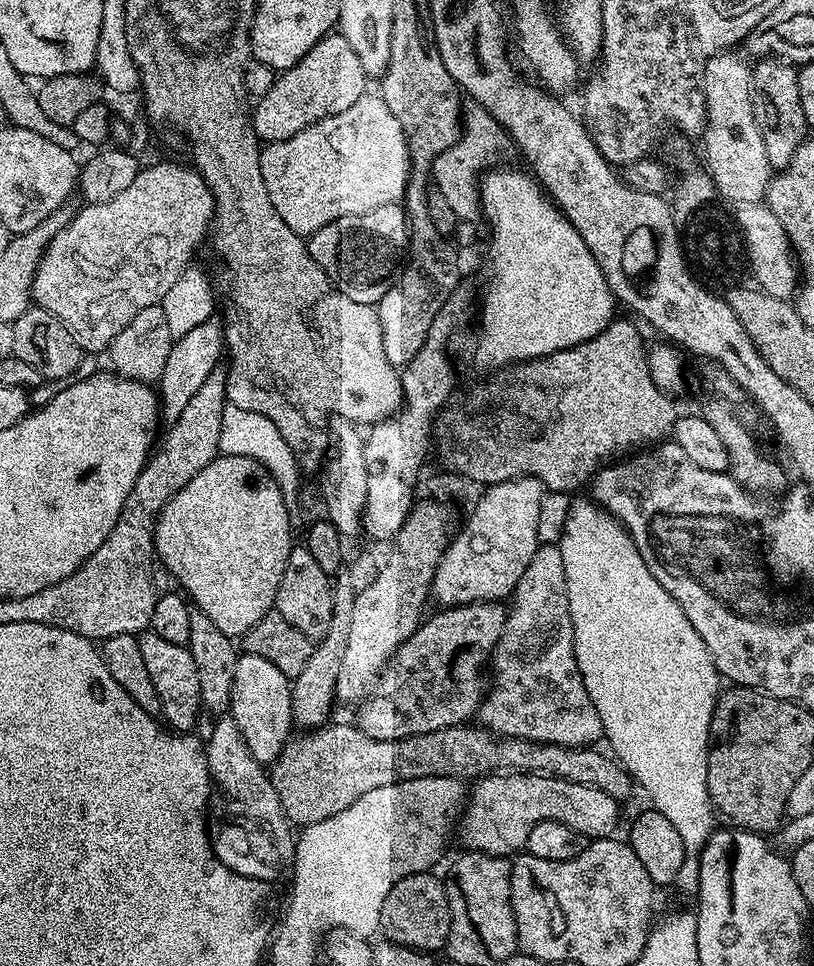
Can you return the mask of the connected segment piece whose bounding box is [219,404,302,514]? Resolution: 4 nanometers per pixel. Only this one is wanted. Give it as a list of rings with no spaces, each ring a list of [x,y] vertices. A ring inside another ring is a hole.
[[[225,405],[222,416],[221,433],[219,434],[220,452],[227,456],[250,457],[258,460],[261,465],[275,478],[283,501],[286,502],[290,514],[296,513],[298,508],[298,492],[300,490],[300,476],[302,470],[289,444],[282,438],[274,422],[256,411],[239,410],[232,405]]]

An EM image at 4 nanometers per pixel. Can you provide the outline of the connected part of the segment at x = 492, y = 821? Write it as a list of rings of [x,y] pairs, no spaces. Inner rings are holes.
[[[505,772],[488,774],[477,779],[466,796],[459,817],[459,827],[464,827],[464,845],[468,850],[485,852],[491,856],[507,856],[524,848],[530,830],[538,822],[562,822],[570,830],[589,838],[608,838],[613,835],[620,820],[621,805],[610,794],[566,782],[557,776],[541,776],[539,772]]]

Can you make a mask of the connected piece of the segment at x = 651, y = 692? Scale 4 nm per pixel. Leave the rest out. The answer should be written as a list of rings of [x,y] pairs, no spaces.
[[[588,498],[585,500],[573,499],[570,514],[566,518],[566,526],[558,541],[558,547],[562,554],[562,570],[566,570],[566,598],[570,602],[570,618],[574,626],[574,652],[578,662],[578,670],[582,674],[586,694],[590,698],[594,710],[598,710],[598,718],[602,718],[602,726],[606,729],[606,740],[616,744],[615,759],[623,764],[633,781],[639,787],[641,784],[648,791],[648,796],[652,799],[651,807],[655,811],[661,812],[666,818],[670,818],[674,830],[678,830],[678,835],[682,838],[685,857],[699,857],[718,824],[718,817],[712,811],[712,799],[708,793],[708,746],[710,743],[710,722],[714,714],[716,698],[722,691],[722,677],[710,658],[710,650],[706,650],[706,642],[702,642],[702,638],[698,638],[698,630],[694,630],[694,626],[690,626],[690,618],[686,618],[682,606],[678,606],[678,602],[674,602],[674,598],[666,590],[666,586],[662,586],[662,582],[658,582],[658,578],[654,578],[654,574],[650,574],[646,562],[642,562],[642,554],[638,554],[638,546],[634,546],[630,533],[616,517],[604,511],[599,504]]]

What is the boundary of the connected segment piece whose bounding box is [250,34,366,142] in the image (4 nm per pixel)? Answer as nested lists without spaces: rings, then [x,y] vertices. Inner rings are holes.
[[[339,34],[324,36],[294,67],[283,69],[273,79],[270,90],[266,90],[266,94],[255,101],[250,112],[252,130],[264,142],[288,139],[299,131],[306,130],[311,124],[317,124],[322,118],[342,114],[342,110],[354,106],[354,102],[365,95],[364,83],[366,77],[362,64],[358,62],[358,56],[351,49],[350,42],[346,42],[346,38]]]

